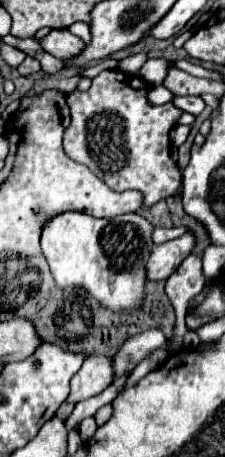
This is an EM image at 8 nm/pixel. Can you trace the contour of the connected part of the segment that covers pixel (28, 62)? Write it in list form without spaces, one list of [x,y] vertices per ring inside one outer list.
[[[27,56],[24,62],[17,68],[18,72],[22,76],[29,76],[33,73],[38,72],[41,69],[40,62],[36,58]]]

